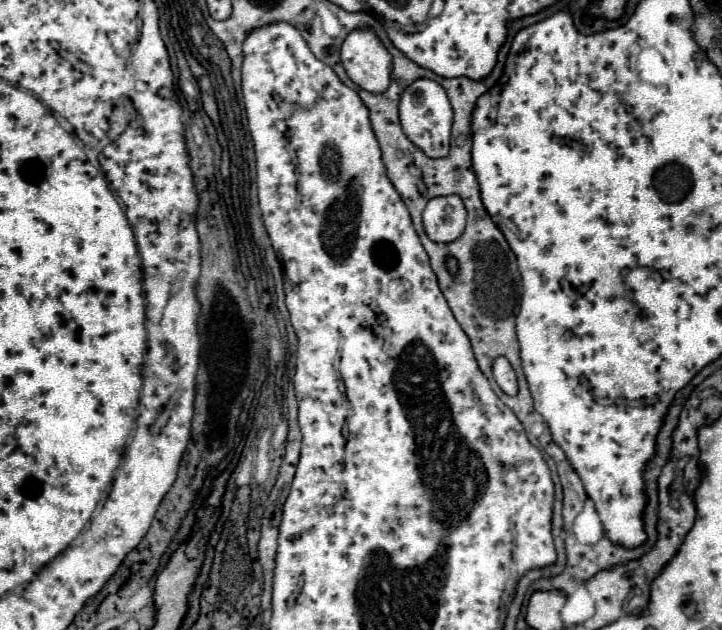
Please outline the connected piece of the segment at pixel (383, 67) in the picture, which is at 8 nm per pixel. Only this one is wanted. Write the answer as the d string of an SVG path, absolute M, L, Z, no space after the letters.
M372 28L352 30L340 48L346 74L364 90L380 94L390 84L392 56Z

